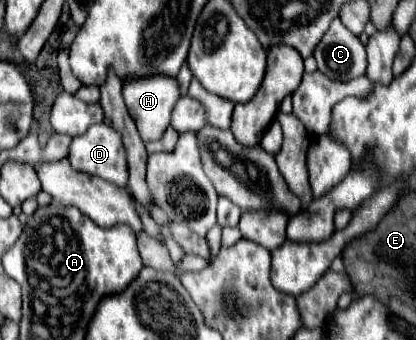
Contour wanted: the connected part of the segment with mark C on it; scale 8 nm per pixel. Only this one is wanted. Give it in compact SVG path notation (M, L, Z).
M334 19L314 53L318 69L334 81L352 81L366 75L366 49L354 33L348 33L340 19Z

